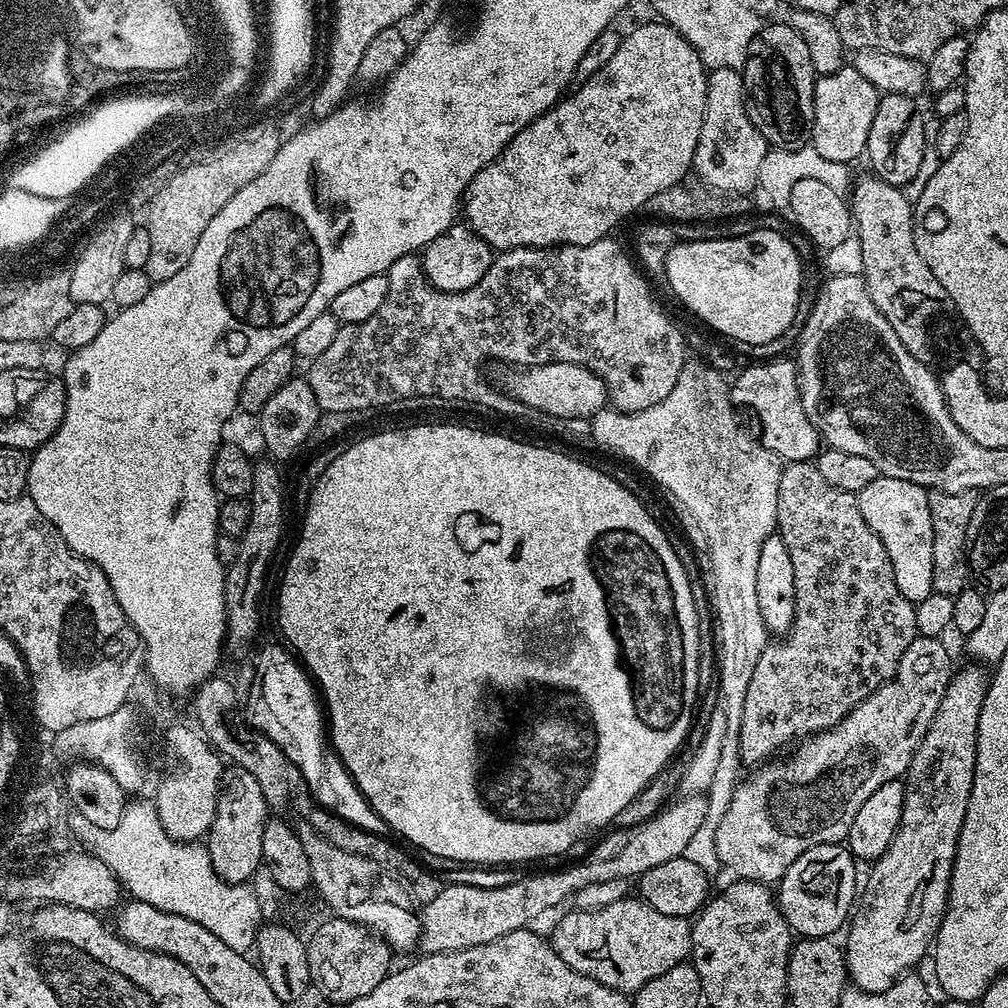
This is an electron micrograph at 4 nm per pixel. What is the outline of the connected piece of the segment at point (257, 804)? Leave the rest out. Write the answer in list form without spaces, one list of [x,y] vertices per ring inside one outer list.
[[[235,766],[223,769],[220,792],[217,794],[217,810],[211,831],[206,836],[206,847],[221,881],[226,884],[242,884],[251,881],[256,867],[262,864],[262,830],[270,818],[270,809],[262,786],[254,774]]]

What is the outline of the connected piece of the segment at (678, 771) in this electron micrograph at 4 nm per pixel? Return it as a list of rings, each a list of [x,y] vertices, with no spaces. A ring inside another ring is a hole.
[[[687,542],[673,543],[674,554],[678,554],[678,562],[682,562],[682,570],[686,570],[686,578],[690,582],[690,594],[694,598],[694,610],[698,614],[698,690],[694,690],[694,706],[690,726],[686,730],[686,738],[678,746],[674,762],[666,768],[666,776],[672,782],[679,782],[684,771],[690,766],[690,758],[702,746],[702,738],[706,738],[706,726],[710,726],[710,718],[718,710],[718,653],[716,651],[716,634],[714,631],[714,613],[710,603],[710,588],[707,583],[700,581],[700,564],[697,553],[692,551],[691,544]]]

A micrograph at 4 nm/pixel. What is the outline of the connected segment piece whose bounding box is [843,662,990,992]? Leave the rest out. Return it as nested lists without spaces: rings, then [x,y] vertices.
[[[968,662],[965,668],[957,667],[952,673],[952,678],[944,688],[944,697],[938,706],[938,710],[934,714],[934,722],[930,722],[930,730],[926,730],[926,738],[922,738],[922,742],[918,746],[918,750],[914,754],[914,758],[910,762],[904,780],[904,805],[902,806],[902,818],[898,830],[894,834],[894,838],[890,842],[890,846],[886,846],[886,850],[871,865],[872,873],[865,882],[864,897],[860,900],[860,909],[855,909],[854,915],[851,917],[850,923],[847,925],[848,944],[843,945],[844,962],[848,966],[849,981],[862,992],[884,992],[886,989],[895,984],[901,976],[911,973],[912,968],[924,955],[929,955],[930,949],[933,947],[936,931],[940,928],[940,923],[944,917],[944,912],[948,909],[948,891],[950,890],[950,878],[952,877],[952,867],[954,866],[954,858],[956,857],[956,847],[958,846],[958,834],[962,834],[962,822],[966,818],[966,806],[970,802],[970,790],[974,782],[974,766],[976,765],[976,747],[978,746],[978,718],[982,714],[982,702],[988,693],[989,673],[985,671],[979,663]]]

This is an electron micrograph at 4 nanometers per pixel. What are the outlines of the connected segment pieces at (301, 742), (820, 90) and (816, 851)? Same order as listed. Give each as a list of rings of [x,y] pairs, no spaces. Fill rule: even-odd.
[[[283,643],[280,644],[268,644],[260,653],[255,653],[260,700],[264,703],[258,721],[260,731],[280,747],[286,758],[290,758],[303,787],[312,793],[321,806],[355,828],[388,836],[388,823],[372,809],[362,790],[358,790],[338,753],[330,750],[326,739],[326,712],[311,675],[299,659]]]
[[[845,66],[834,70],[834,74],[819,77],[814,86],[814,122],[812,123],[811,148],[818,150],[818,154],[822,154],[822,158],[845,166],[851,165],[851,160],[856,160],[859,156],[861,159],[868,146],[870,125],[874,122],[874,110],[878,110],[880,98],[881,93],[877,92],[876,87],[870,82],[866,82],[866,78],[862,78],[862,74],[858,74],[858,70],[854,67]]]
[[[843,843],[819,844],[806,854],[802,854],[792,863],[790,870],[778,882],[778,903],[786,922],[792,928],[797,937],[826,936],[835,937],[836,931],[843,929],[850,920],[850,908],[848,912],[848,860],[850,853]]]

